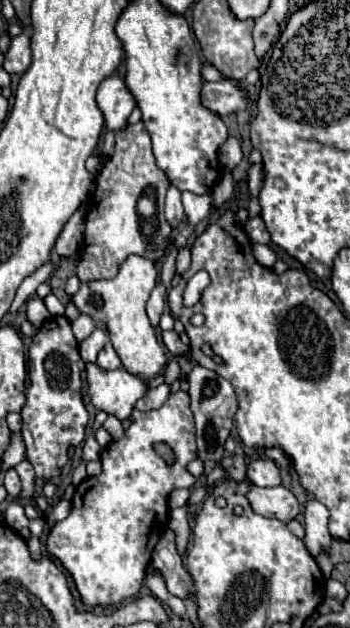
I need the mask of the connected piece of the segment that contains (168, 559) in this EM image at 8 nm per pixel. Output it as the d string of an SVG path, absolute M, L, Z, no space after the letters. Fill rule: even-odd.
M167 530L163 538L157 542L153 550L151 566L157 568L167 584L169 594L185 598L189 592L193 592L193 580L189 572L183 568L183 560L175 550L175 532Z

